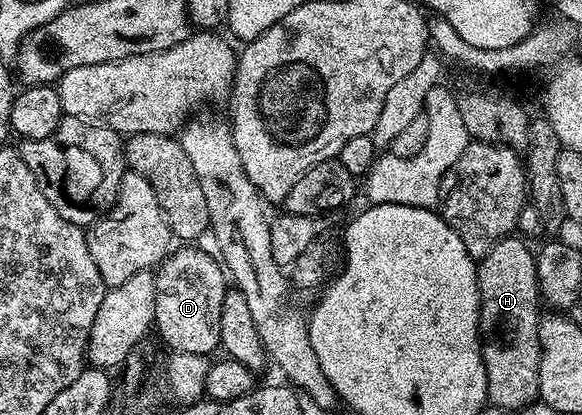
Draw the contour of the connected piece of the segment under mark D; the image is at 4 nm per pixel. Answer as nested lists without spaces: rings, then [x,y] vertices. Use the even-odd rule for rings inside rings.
[[[200,246],[177,247],[155,269],[154,332],[169,344],[172,352],[212,354],[220,348],[222,298],[226,298],[230,284],[223,263],[213,253],[212,257],[196,247]]]

